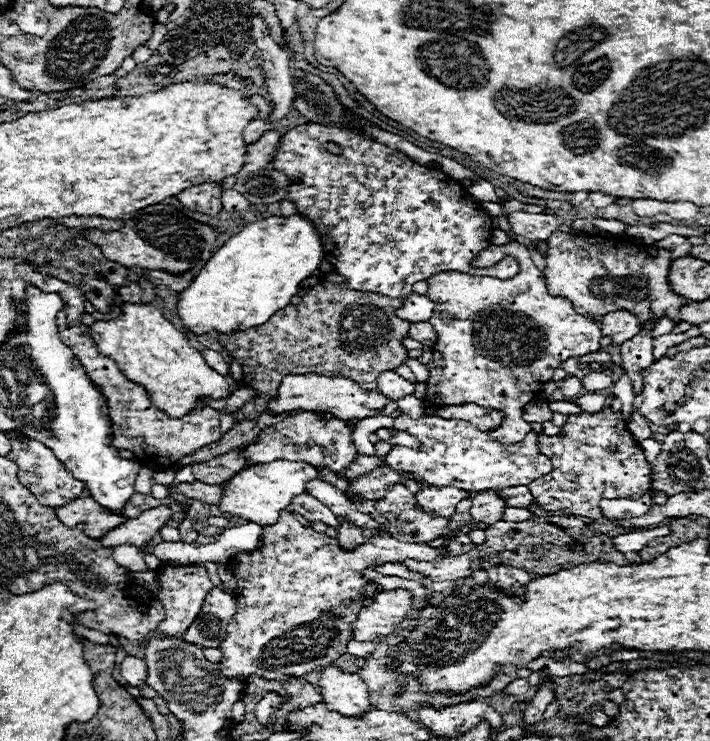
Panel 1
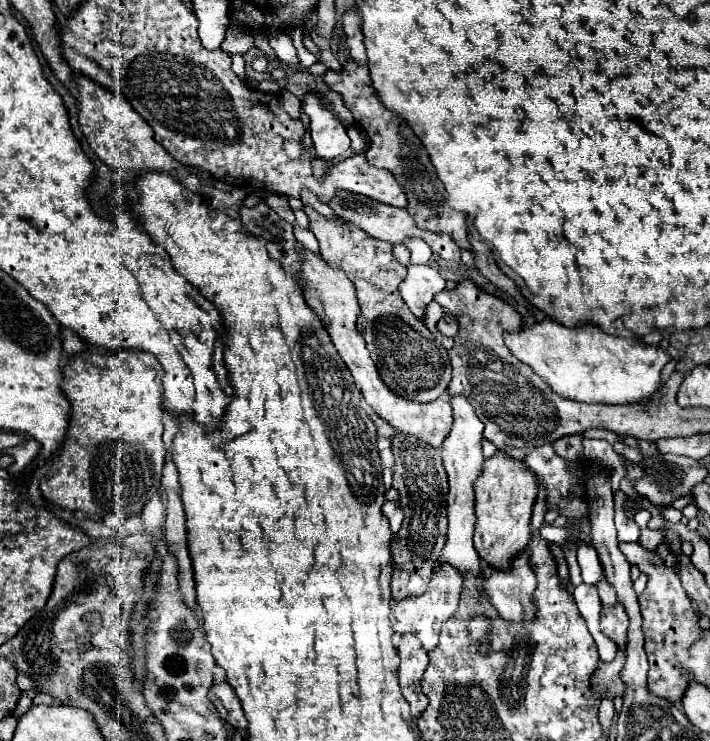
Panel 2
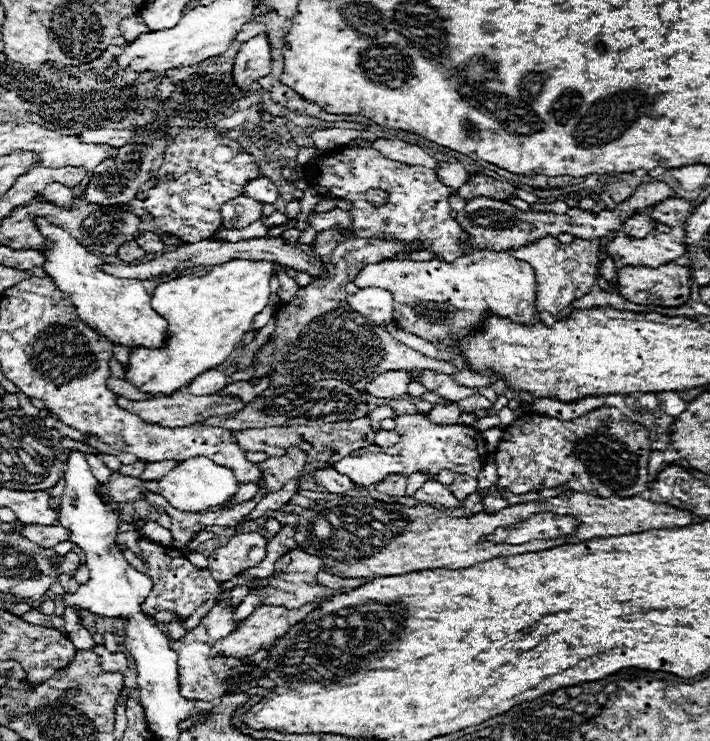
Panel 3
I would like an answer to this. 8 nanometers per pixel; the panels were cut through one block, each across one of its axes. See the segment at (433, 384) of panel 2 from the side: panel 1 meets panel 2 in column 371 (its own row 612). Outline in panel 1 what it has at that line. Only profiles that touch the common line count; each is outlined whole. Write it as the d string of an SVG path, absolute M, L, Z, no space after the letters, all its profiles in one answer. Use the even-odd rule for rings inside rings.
M282 510L276 524L262 528L260 546L254 552L240 552L232 560L228 560L228 568L234 574L238 588L236 588L236 602L238 610L234 620L226 626L226 640L220 644L222 658L220 668L224 676L232 680L246 680L248 676L256 674L264 680L282 682L286 678L304 678L314 670L320 670L332 664L336 658L346 654L346 642L352 640L350 622L358 618L360 604L352 600L360 600L362 592L374 596L378 588L372 582L366 582L360 576L360 570L372 568L372 564L384 562L402 562L402 560L432 560L432 548L426 544L414 542L398 542L390 534L380 534L358 548L344 552L336 538L326 536L324 532L314 532L308 526L302 526L292 512Z

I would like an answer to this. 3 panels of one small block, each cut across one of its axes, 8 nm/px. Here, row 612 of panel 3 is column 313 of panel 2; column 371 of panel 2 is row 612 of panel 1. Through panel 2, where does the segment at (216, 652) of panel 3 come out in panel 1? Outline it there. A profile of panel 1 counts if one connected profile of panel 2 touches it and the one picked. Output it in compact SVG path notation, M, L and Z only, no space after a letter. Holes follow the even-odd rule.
M406 590L378 592L372 604L360 608L358 620L352 622L352 632L358 642L366 642L372 636L386 636L394 630L394 624L402 622L404 614L410 610L412 596Z

